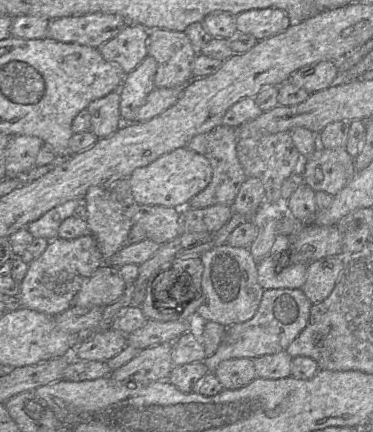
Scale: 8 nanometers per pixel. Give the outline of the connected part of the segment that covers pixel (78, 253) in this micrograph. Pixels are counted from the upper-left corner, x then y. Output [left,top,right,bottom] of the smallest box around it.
[18,234,106,317]

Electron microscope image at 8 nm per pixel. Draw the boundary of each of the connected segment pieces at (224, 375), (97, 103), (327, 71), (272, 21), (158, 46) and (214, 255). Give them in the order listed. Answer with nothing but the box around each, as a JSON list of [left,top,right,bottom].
[[214,358,257,390],[87,90,123,139],[287,61,338,94],[236,8,299,41],[148,30,199,87],[197,243,264,327]]

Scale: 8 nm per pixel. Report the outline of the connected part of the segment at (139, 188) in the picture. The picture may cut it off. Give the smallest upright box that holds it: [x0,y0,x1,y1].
[129,147,212,209]

